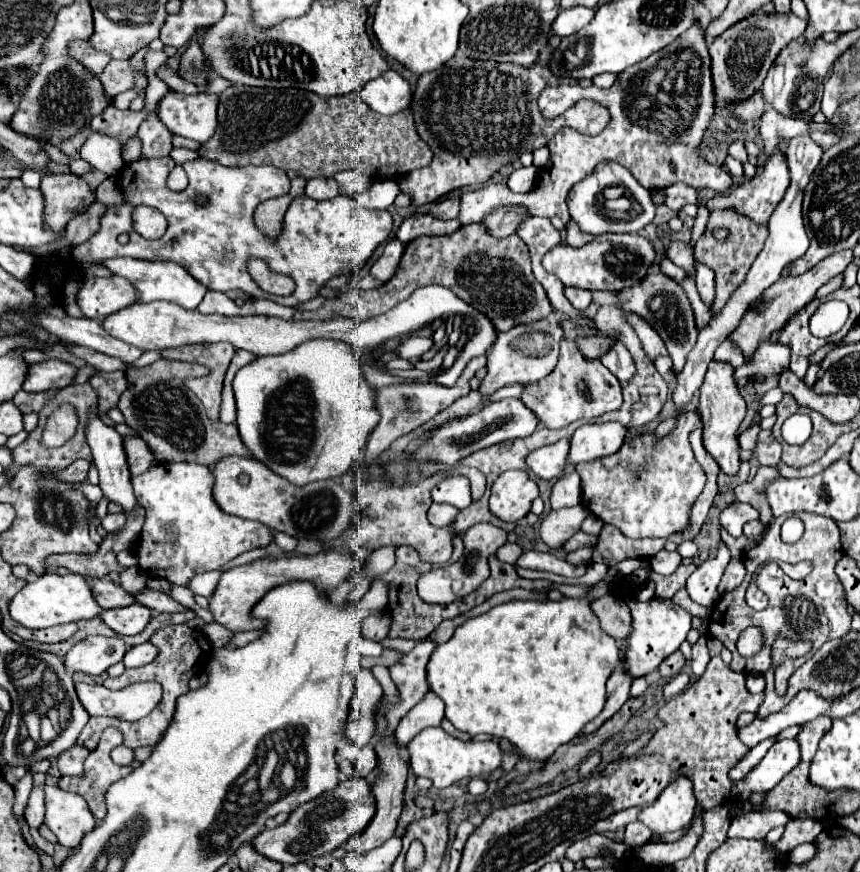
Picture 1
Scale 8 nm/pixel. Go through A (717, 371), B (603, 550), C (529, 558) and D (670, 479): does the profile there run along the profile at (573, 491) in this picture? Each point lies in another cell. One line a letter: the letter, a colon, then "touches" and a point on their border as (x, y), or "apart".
A: apart
B: apart
C: apart
D: touches (580, 485)

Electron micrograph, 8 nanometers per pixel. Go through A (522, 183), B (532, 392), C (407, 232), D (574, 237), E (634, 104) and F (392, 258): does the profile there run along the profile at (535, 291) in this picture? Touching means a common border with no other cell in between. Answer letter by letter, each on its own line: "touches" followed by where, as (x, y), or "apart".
A: apart
B: apart
C: touches (432, 235)
D: apart
E: touches (471, 223)
F: touches (398, 265)

